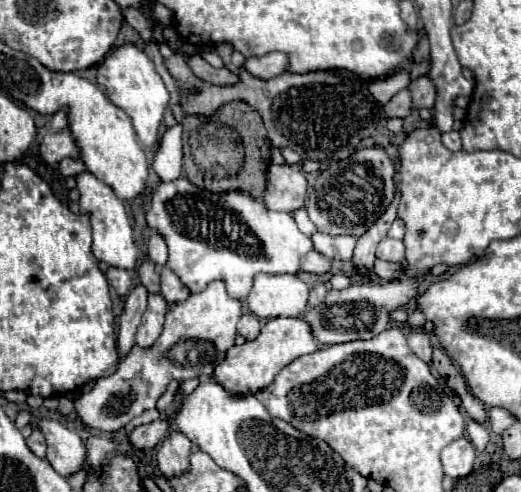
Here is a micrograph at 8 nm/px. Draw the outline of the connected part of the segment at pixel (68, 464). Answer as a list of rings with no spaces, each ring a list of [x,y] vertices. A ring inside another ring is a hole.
[[[41,420],[37,428],[47,438],[47,460],[61,476],[73,476],[83,470],[87,448],[77,432],[69,430],[57,420]]]

